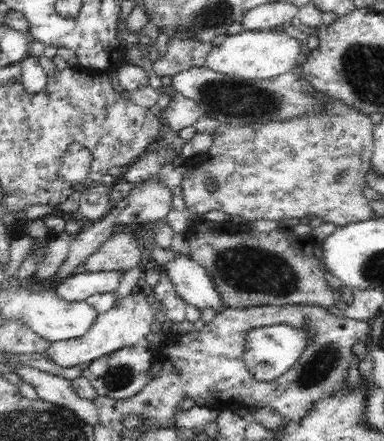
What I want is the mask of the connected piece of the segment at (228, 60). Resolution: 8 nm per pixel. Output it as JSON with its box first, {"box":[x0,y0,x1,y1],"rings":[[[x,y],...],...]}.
{"box":[205,29,301,80],"rings":[[[281,29],[252,31],[246,30],[228,35],[220,45],[213,46],[205,65],[220,74],[227,74],[244,80],[264,80],[292,72],[297,65],[296,58],[300,54],[301,41],[290,37]]]}

